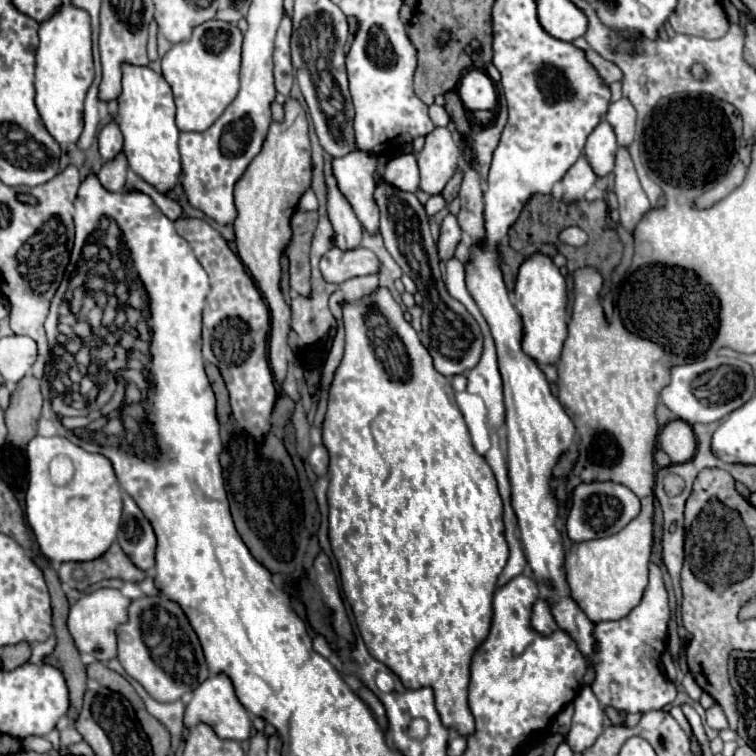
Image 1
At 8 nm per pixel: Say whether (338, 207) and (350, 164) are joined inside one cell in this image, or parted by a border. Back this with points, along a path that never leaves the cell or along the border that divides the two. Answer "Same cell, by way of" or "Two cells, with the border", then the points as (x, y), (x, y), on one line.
Two cells, with the border (329, 158), (331, 171), (337, 182), (337, 187), (345, 196), (345, 199), (349, 201), (349, 205), (353, 208), (364, 230)

